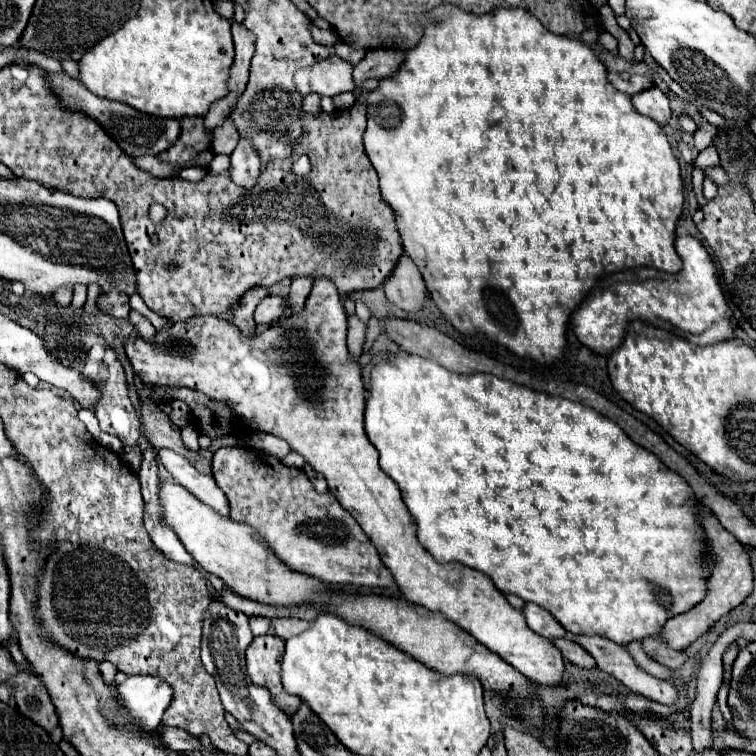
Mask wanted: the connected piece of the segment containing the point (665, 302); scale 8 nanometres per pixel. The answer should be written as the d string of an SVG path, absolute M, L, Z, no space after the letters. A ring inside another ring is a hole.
M677 236L675 250L683 260L683 270L679 274L665 274L655 268L635 268L607 276L605 288L599 284L573 312L571 328L579 342L595 354L609 356L619 348L627 324L633 320L641 320L649 326L661 326L661 322L665 322L669 328L679 330L685 340L699 346L733 338L733 312L723 296L717 266L709 252L693 236Z

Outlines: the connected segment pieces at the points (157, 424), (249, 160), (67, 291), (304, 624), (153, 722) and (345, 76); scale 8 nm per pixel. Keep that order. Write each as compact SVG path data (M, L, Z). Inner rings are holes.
M143 402L141 408L141 418L143 418L143 428L145 428L145 438L155 450L161 448L171 448L185 456L195 468L201 464L201 452L193 452L185 448L179 428L175 428L169 420L167 414L163 414L155 402Z
M247 138L239 140L235 152L231 154L231 180L241 186L241 188L253 188L257 178L259 178L259 172L261 172L261 162L259 162L259 156L255 152L255 148L251 150L251 142Z
M61 287L55 294L54 299L59 307L69 306L72 300L73 290L69 287Z
M275 618L269 628L269 634L275 634L275 636L287 640L287 638L297 636L299 632L307 630L309 626L311 626L311 622L299 620L299 618Z
M129 676L123 684L117 684L119 700L127 712L139 720L143 730L155 730L161 726L163 712L171 704L171 686L155 676Z
M333 54L313 66L301 68L295 74L295 84L303 96L307 96L309 92L317 92L319 96L335 96L341 92L355 90L351 72L353 66Z

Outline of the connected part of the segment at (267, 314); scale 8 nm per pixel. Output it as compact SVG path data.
M269 294L267 298L263 298L255 310L255 322L257 324L273 324L275 320L285 316L285 298L277 296L277 294Z

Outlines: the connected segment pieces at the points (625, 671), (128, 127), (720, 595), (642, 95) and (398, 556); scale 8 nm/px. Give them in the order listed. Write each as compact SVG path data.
M573 636L573 640L595 658L597 666L603 672L615 676L629 690L633 690L641 696L647 696L659 704L671 706L677 702L679 692L669 682L653 678L647 672L643 672L633 662L633 658L625 650L625 646L619 646L603 636Z
M49 74L51 78L51 86L55 88L55 94L59 94L59 98L65 104L71 104L71 108L79 108L83 112L87 112L87 116L93 116L103 128L105 132L121 146L121 150L125 154L129 154L131 158L143 156L143 154L159 154L165 148L169 148L171 144L175 144L175 140L179 138L179 120L175 118L157 118L157 116L149 116L143 114L123 102L113 102L107 98L99 98L93 92L89 92L81 82L65 76L65 74Z
M705 512L701 516L701 524L707 532L707 538L711 542L711 554L715 556L715 566L711 570L711 576L707 578L707 596L701 604L697 604L695 608L691 608L685 614L679 614L671 620L667 620L661 636L665 638L665 642L673 648L673 650L683 650L685 646L689 646L693 640L697 640L701 634L705 634L721 616L725 616L729 610L733 610L735 606L739 606L749 592L753 590L753 574L751 574L751 562L749 562L749 554L745 552L745 548L735 540L735 536L731 536L721 524L719 520L711 514Z
M651 86L651 88L635 94L631 98L631 102L637 108L637 112L641 112L643 116L653 118L659 124L667 124L671 120L669 100L667 100L667 96L657 86Z
M327 278L315 280L313 290L307 298L305 310L299 316L283 320L279 326L269 326L257 336L243 336L235 326L217 316L195 316L185 322L175 322L169 330L159 332L155 344L145 342L143 338L125 344L127 358L135 370L135 374L149 386L169 386L169 388L191 388L203 392L211 400L225 402L239 420L255 430L269 432L273 436L283 438L291 450L299 452L315 472L323 474L329 490L337 496L339 504L355 516L361 528L367 532L383 564L391 570L393 578L399 584L401 594L419 606L425 606L433 612L443 612L451 622L459 624L471 636L475 636L483 646L491 652L499 654L513 668L523 672L529 680L543 686L561 684L565 662L559 648L553 646L551 640L539 636L527 628L525 616L521 610L513 608L501 592L493 588L493 624L473 624L477 616L465 616L469 600L477 592L477 570L471 570L463 564L439 564L435 558L423 550L417 540L417 524L409 514L405 502L401 500L399 486L379 468L379 456L375 446L365 434L363 428L363 412L365 412L365 388L361 382L361 368L351 356L347 356L347 316L341 304L341 296L335 284Z

